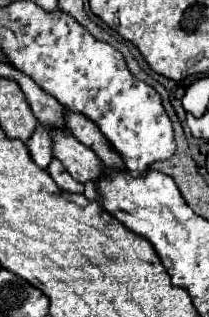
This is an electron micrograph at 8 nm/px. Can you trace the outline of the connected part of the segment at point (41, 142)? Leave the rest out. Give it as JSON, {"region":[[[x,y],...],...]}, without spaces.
{"region":[[[36,127],[34,135],[30,137],[30,141],[26,143],[28,145],[28,151],[30,151],[30,157],[42,167],[46,169],[48,163],[52,161],[52,135],[46,127]]]}

